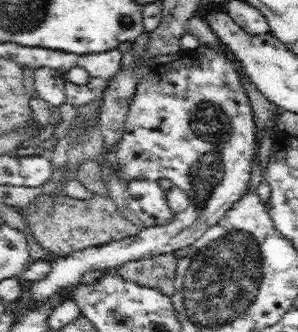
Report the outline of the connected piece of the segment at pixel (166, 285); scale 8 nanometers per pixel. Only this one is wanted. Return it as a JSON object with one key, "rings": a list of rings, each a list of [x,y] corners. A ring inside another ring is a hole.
{"rings":[[[173,253],[157,254],[122,264],[117,274],[125,280],[159,289],[163,294],[171,296],[174,293],[177,265],[178,258]]]}

